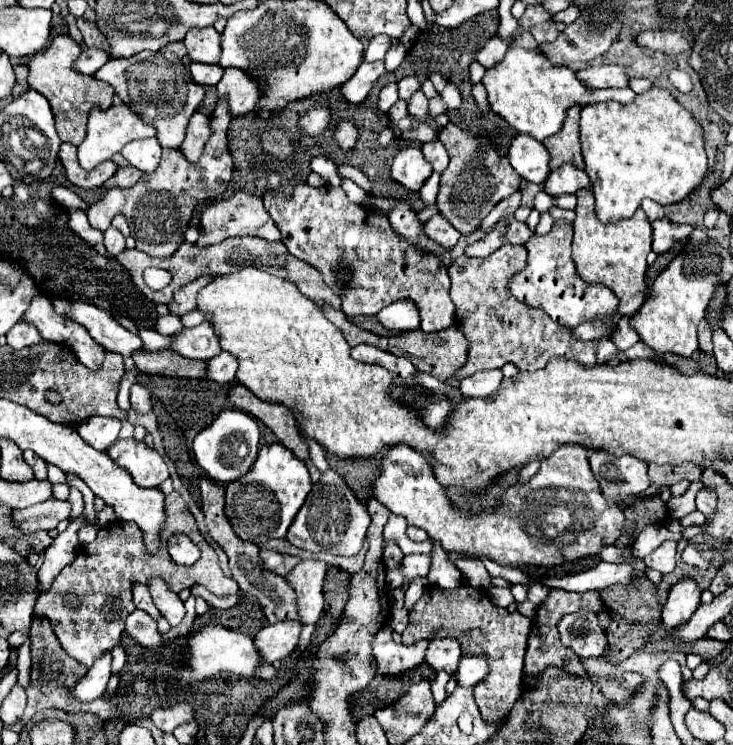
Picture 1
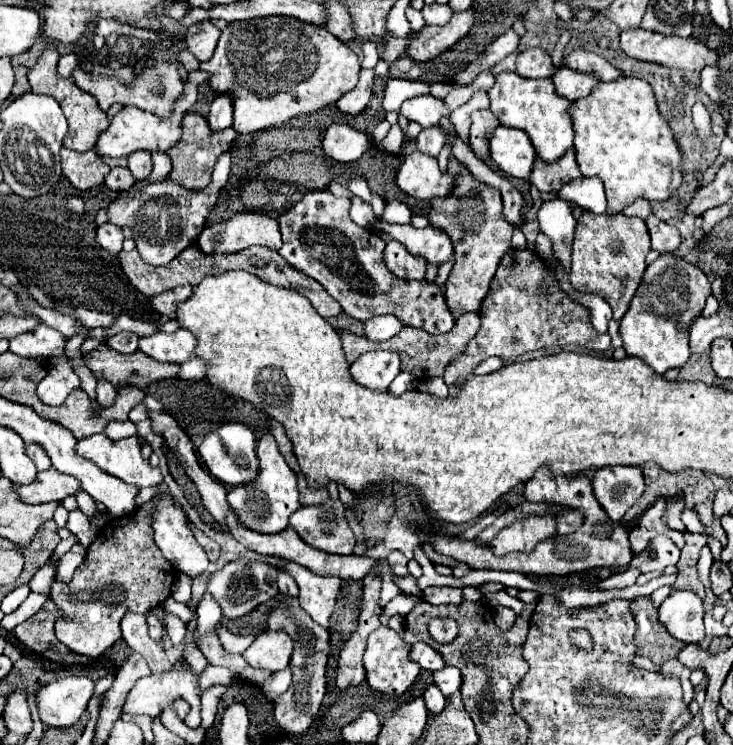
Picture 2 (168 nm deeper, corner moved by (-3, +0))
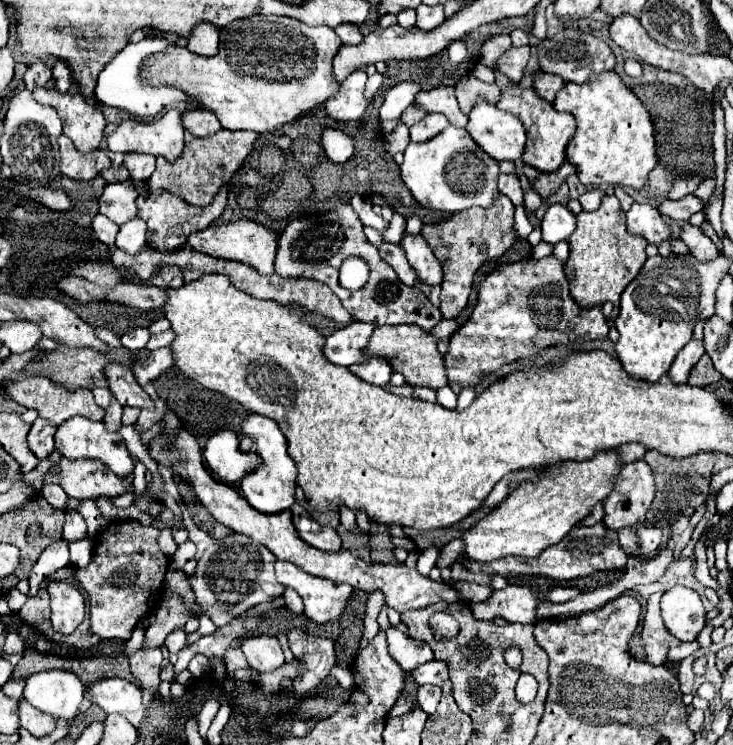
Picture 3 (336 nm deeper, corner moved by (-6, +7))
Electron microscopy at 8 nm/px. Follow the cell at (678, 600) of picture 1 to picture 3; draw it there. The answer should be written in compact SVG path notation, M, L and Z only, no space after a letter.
M675 586L661 598L661 616L671 636L681 642L691 642L705 626L705 610L695 590Z

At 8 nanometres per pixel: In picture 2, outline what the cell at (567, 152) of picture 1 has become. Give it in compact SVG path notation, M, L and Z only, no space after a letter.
M570 147L568 153L564 153L554 163L544 163L542 159L536 159L530 183L536 185L540 191L556 193L564 183L578 179L578 177L582 177L582 173L576 163L576 151L574 147Z

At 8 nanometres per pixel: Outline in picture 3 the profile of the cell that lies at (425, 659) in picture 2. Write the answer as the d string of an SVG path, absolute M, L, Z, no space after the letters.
M393 626L387 630L387 646L389 646L391 658L405 672L411 672L413 668L433 660L433 652L431 652L431 646L427 642L411 640Z

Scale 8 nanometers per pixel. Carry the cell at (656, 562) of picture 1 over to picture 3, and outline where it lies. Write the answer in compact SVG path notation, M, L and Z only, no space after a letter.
M661 550L655 558L651 560L641 560L641 556L631 556L623 574L623 584L627 588L635 588L641 584L651 584L663 576L667 566L673 560L671 550Z

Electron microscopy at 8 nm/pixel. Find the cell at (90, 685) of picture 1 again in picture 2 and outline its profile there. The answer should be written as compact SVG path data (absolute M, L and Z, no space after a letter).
M68 677L50 681L38 691L40 719L52 727L70 727L78 723L94 693L90 677Z

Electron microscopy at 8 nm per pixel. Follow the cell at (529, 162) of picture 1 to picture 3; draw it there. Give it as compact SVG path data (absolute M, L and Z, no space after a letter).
M477 98L469 112L469 122L465 130L471 138L495 160L519 160L525 148L525 128L523 124L501 112L495 104L489 104L485 98Z

